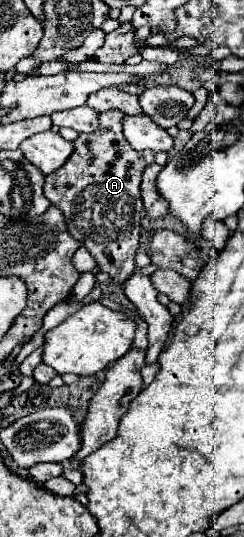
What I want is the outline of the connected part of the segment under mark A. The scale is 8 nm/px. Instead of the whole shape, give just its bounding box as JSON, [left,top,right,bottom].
[44,110,154,284]

